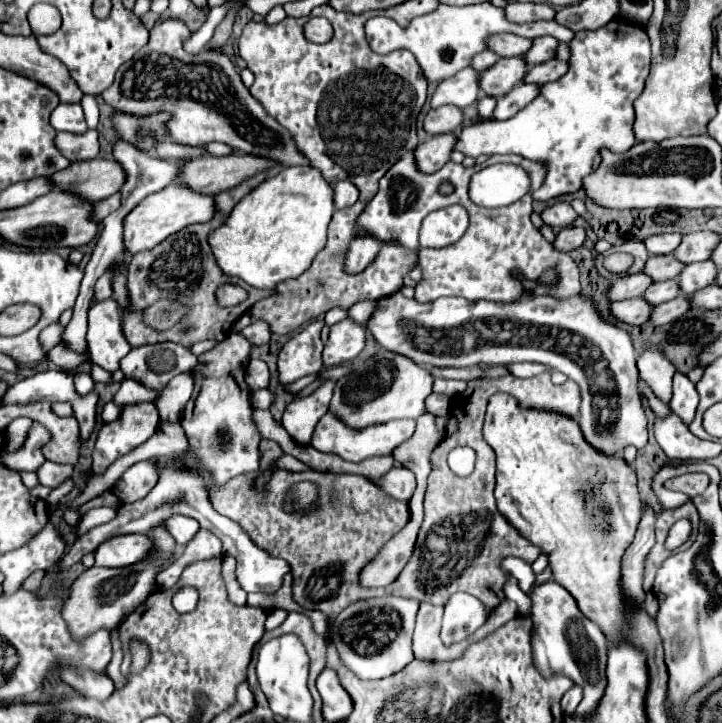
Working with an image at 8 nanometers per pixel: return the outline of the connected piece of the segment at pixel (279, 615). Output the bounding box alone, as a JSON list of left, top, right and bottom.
[265,610,287,630]

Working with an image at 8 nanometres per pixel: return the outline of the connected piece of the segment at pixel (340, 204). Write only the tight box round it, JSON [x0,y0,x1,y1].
[333,182,359,210]

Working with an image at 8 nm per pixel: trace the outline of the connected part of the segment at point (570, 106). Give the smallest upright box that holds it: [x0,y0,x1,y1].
[455,16,649,202]

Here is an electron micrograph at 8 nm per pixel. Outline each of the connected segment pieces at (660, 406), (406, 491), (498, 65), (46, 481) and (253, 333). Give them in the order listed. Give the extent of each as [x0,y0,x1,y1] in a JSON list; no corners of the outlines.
[[647,394,671,418],[375,468,415,502],[479,58,527,98],[35,460,73,488],[241,320,271,346]]

